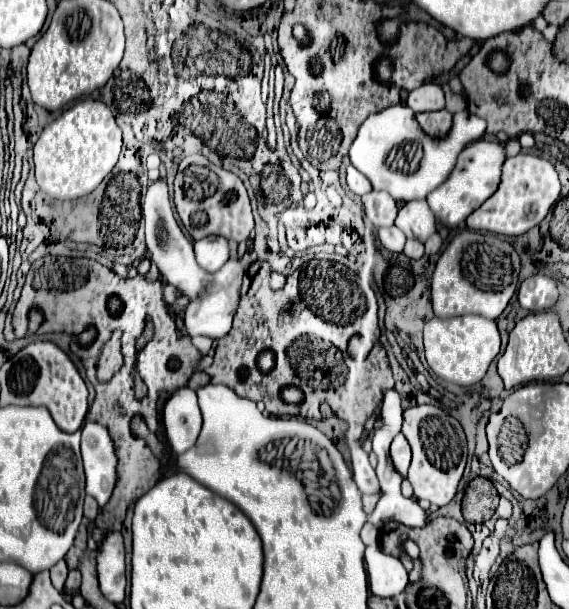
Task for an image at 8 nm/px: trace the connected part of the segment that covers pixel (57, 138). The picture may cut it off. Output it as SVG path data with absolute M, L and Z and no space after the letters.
M94 99L76 101L58 119L44 127L34 145L36 181L52 199L78 199L92 193L114 169L122 147L122 131L112 111Z

